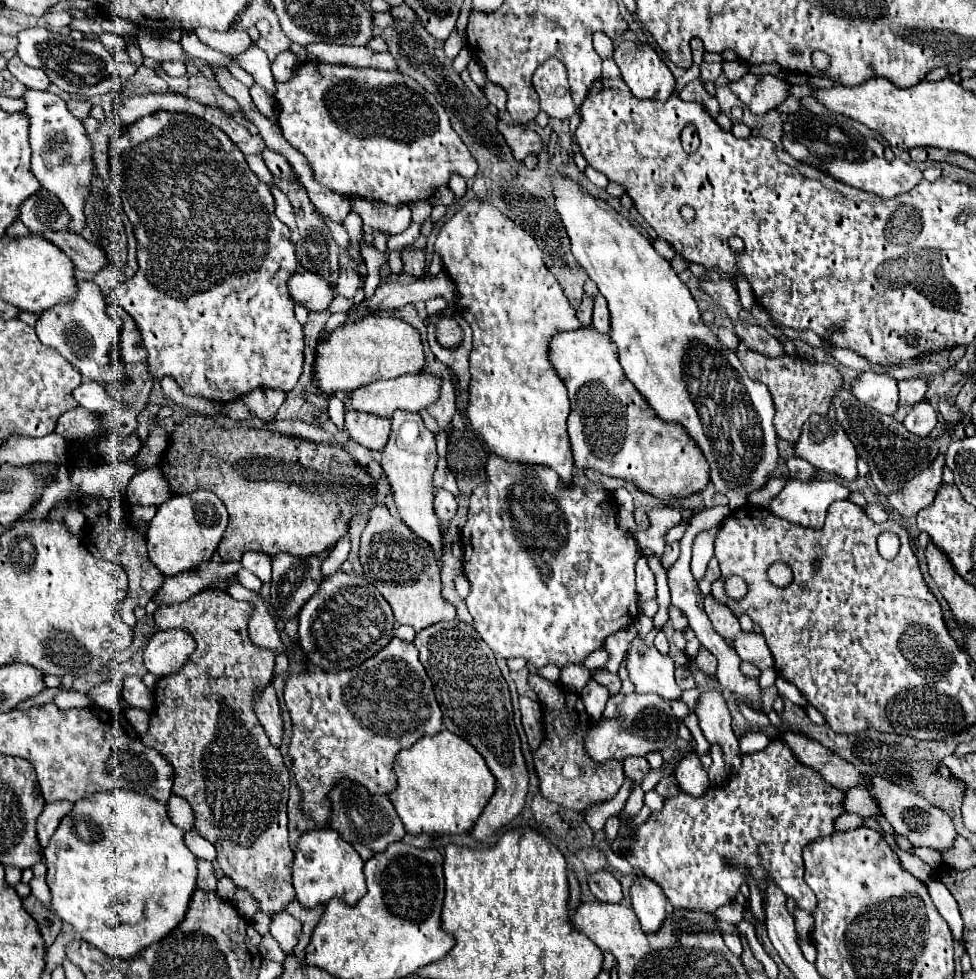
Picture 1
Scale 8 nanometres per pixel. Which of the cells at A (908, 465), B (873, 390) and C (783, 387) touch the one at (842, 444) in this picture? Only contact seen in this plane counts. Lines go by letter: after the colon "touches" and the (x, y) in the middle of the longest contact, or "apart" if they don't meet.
A: touches (847, 436)
B: apart
C: touches (805, 421)

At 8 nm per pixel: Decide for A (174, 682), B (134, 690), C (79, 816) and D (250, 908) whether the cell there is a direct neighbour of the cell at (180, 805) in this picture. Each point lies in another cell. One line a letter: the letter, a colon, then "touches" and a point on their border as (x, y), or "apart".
A: touches (190, 805)
B: apart
C: touches (172, 819)
D: apart

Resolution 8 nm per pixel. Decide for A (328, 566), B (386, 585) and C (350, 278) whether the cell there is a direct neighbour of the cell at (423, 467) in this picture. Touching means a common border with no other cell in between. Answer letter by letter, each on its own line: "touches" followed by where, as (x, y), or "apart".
A: apart
B: touches (421, 538)
C: apart

